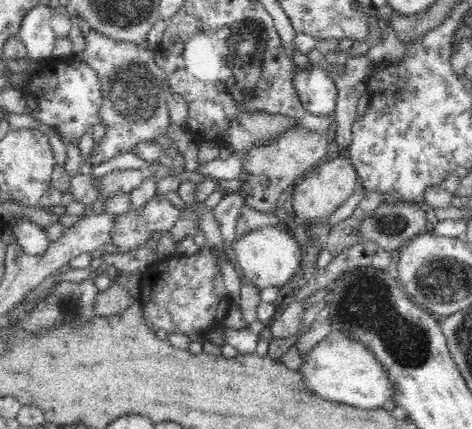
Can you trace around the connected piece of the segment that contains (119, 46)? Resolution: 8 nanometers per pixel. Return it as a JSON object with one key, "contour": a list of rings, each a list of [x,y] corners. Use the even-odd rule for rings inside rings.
{"contour":[[[91,29],[85,37],[85,48],[80,57],[99,74],[105,95],[100,116],[107,129],[101,142],[97,141],[93,146],[89,155],[91,165],[97,166],[129,153],[137,144],[153,141],[167,132],[173,121],[165,101],[166,77],[154,61],[154,51],[131,42],[117,42]]]}

